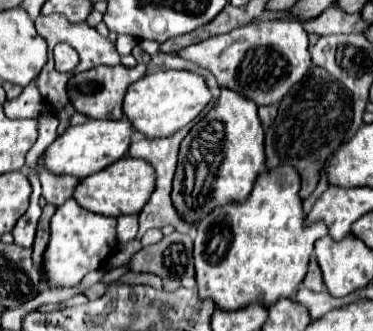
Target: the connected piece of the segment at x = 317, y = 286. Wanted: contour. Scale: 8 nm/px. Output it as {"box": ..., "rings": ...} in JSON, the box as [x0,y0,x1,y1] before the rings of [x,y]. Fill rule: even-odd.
{"box":[303,258,325,292],"rings":[[[313,258],[311,264],[309,264],[309,272],[307,272],[303,284],[305,284],[305,288],[309,288],[309,290],[313,290],[313,292],[323,292],[323,290],[325,290],[325,284],[323,284],[323,280],[321,280],[321,270],[319,270],[319,264],[317,264],[315,258]]]}

